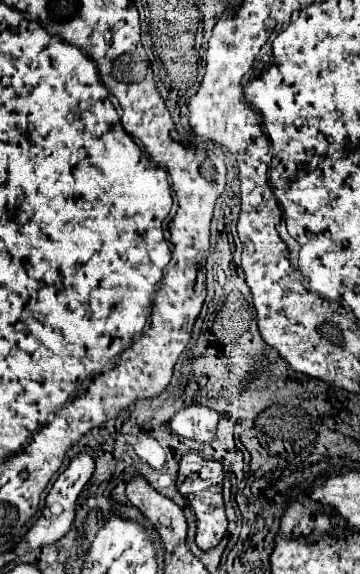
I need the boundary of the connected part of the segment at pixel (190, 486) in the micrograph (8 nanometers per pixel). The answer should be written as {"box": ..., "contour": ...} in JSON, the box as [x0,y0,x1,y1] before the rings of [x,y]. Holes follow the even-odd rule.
{"box":[177,453,227,551],"contour":[[[189,453],[181,459],[179,463],[179,477],[177,477],[177,491],[185,495],[189,505],[195,511],[197,517],[197,547],[207,551],[213,549],[225,535],[227,531],[227,517],[225,517],[225,507],[223,507],[223,495],[221,495],[221,485],[223,483],[223,467],[217,461],[203,459],[197,453]],[[191,473],[197,473],[197,477],[189,477]]]}

